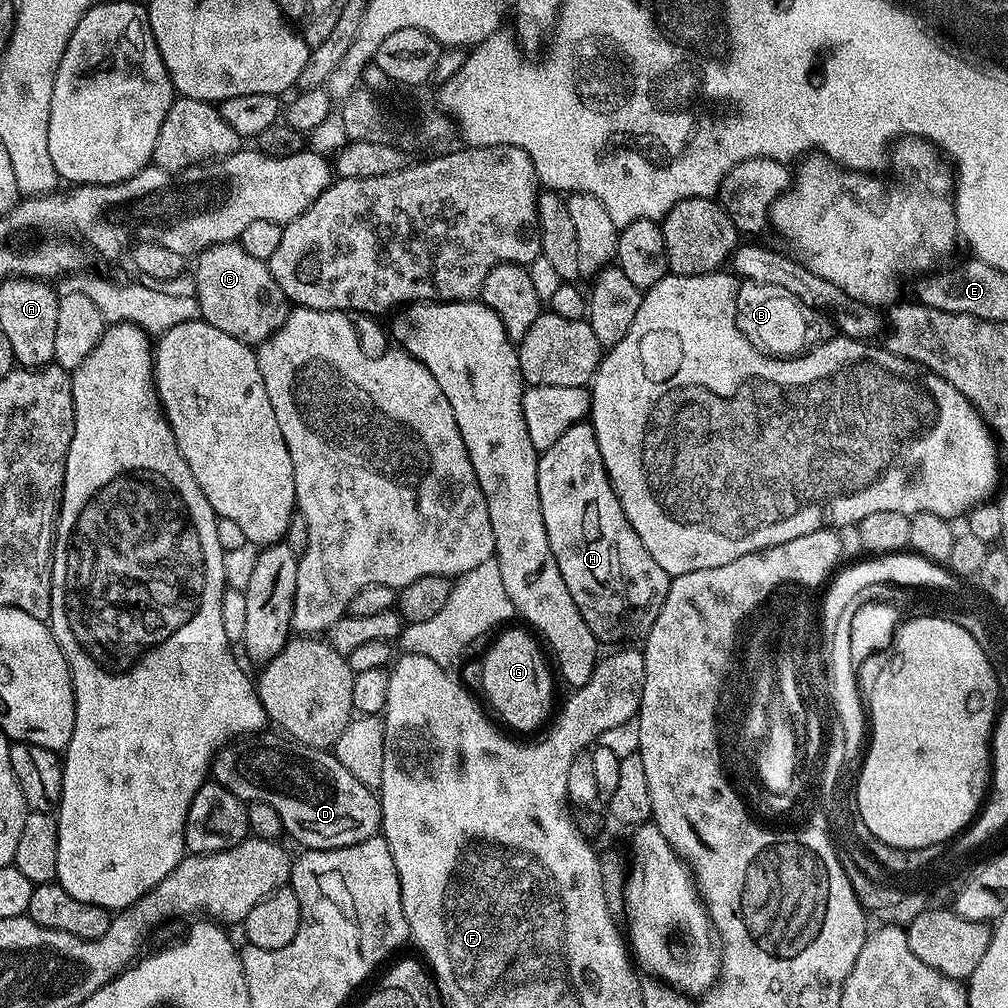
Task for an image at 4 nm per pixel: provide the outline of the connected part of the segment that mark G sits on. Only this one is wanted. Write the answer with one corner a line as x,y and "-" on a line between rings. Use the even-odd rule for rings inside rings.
504,632
482,656
482,692
488,695
492,708
516,732
532,732
549,723
552,708
552,672
540,653
540,648
524,632

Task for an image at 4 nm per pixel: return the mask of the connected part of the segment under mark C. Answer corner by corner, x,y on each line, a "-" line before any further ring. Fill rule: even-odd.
239,242
211,244
209,248
202,249
195,260
196,289
194,289
194,295
200,304
200,315
204,323
243,340
249,346
256,346
267,340
277,327
276,315
280,312
280,300
282,301
282,293
267,263
252,257
251,254
246,254
246,250

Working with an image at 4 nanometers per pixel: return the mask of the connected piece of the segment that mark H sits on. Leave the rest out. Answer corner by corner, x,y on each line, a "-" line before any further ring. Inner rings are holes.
581,422
567,428
545,452
539,453
536,469
546,538
562,574
562,582
566,582
566,590
570,590
570,598
574,598
574,606
578,606
586,626
590,626
601,645
616,644
619,640
632,642
635,636
647,637
662,610
670,577
658,562
654,562
650,550
646,550
642,538
626,518
604,469
591,423

